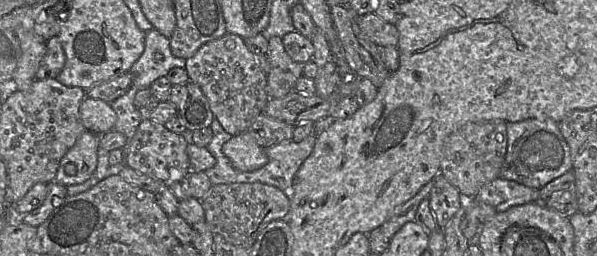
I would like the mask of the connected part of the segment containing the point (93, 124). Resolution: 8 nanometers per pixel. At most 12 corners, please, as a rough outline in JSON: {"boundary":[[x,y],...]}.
{"boundary":[[86,96],[79,112],[85,129],[97,135],[114,130],[109,103]]}

